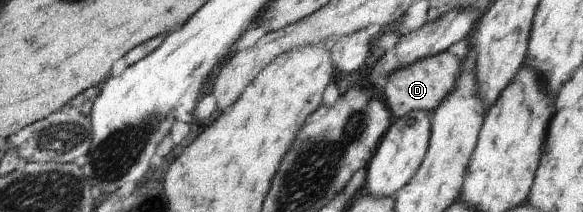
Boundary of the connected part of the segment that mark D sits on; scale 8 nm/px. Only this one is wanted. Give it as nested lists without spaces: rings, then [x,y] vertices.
[[[443,51],[433,57],[421,59],[411,67],[395,71],[381,84],[379,91],[395,119],[403,118],[415,111],[427,111],[430,115],[453,89],[455,79],[459,77],[459,71],[461,71],[459,59]]]

